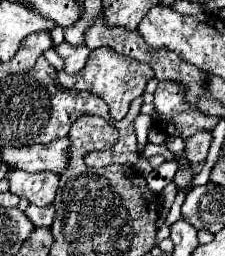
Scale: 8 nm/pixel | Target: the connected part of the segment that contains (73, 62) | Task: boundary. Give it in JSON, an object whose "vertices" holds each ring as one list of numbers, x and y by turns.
{"vertices":[[66,41,60,43,60,45,54,47,54,49,56,49,56,53,64,59,64,71,66,71,68,75,76,75,76,73,84,67,84,63,86,63,86,59,88,59,88,53,90,53,90,49,88,49,86,45,82,45,82,47,72,47,72,45,68,45]]}

